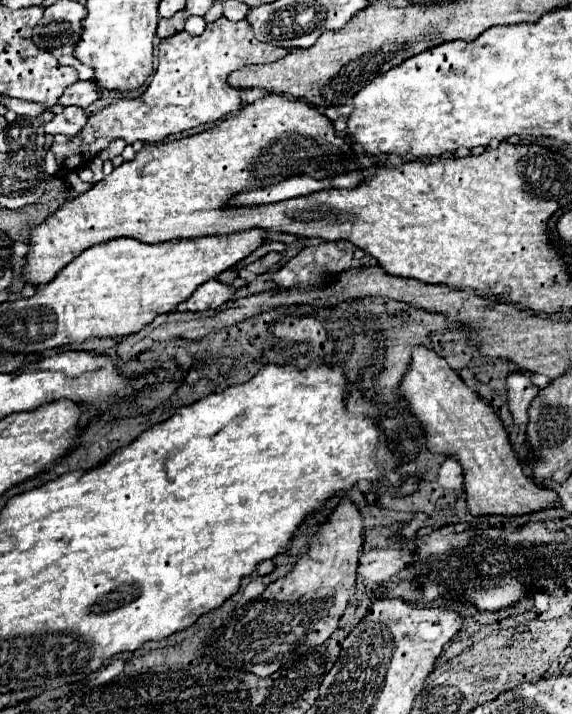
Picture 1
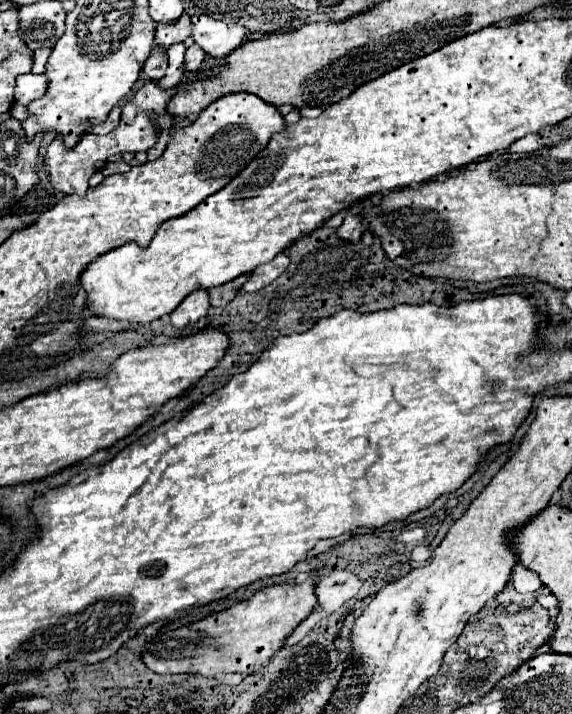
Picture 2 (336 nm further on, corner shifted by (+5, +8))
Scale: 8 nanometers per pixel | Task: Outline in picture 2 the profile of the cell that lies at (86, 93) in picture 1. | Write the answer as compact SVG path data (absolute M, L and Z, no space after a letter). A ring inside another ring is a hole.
M33 72L21 74L15 86L15 102L19 100L19 104L29 104L33 98L41 98L45 90L47 90L47 78L43 74Z

